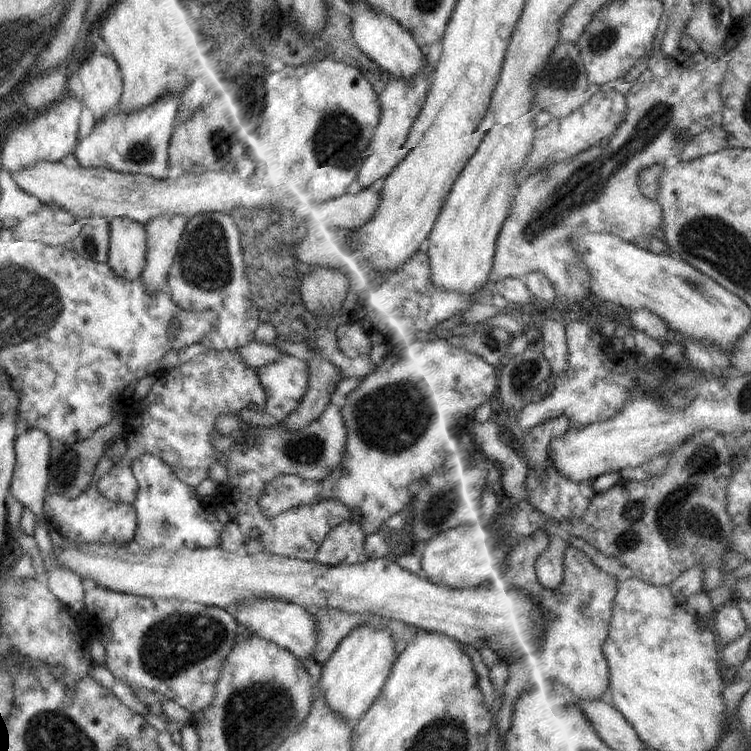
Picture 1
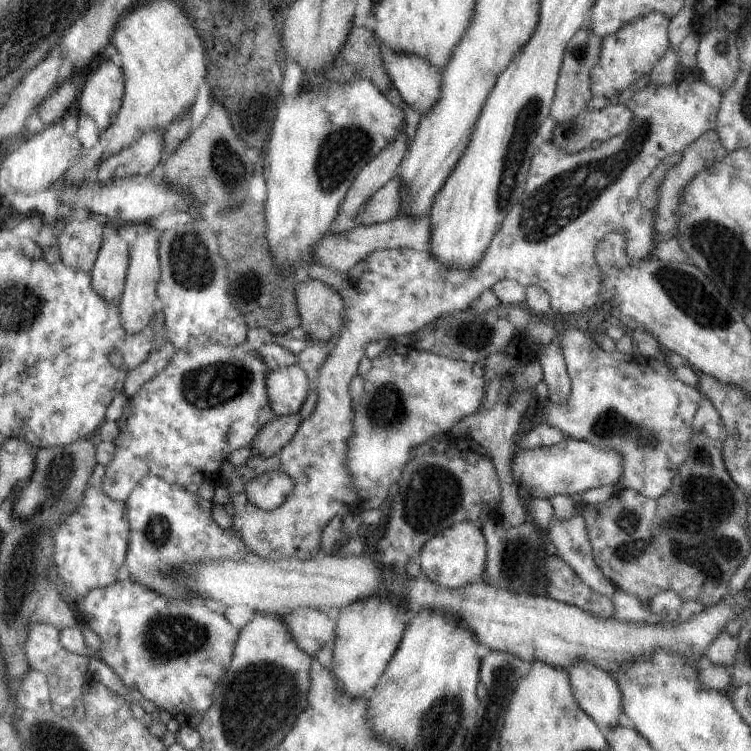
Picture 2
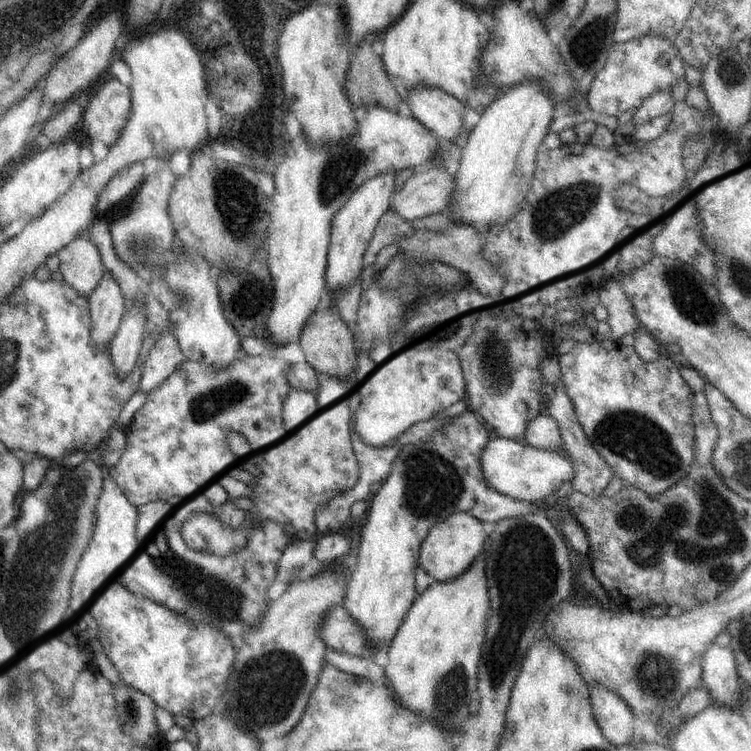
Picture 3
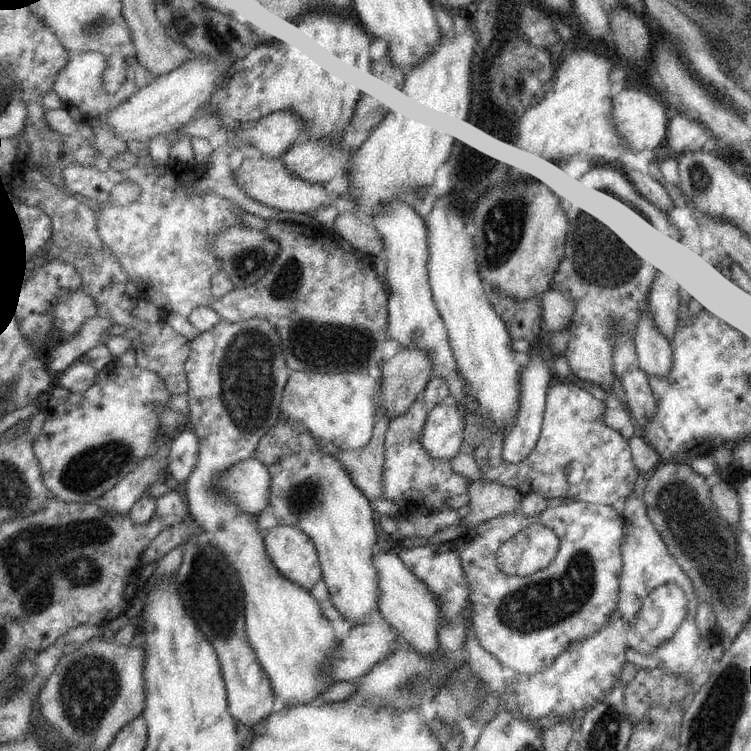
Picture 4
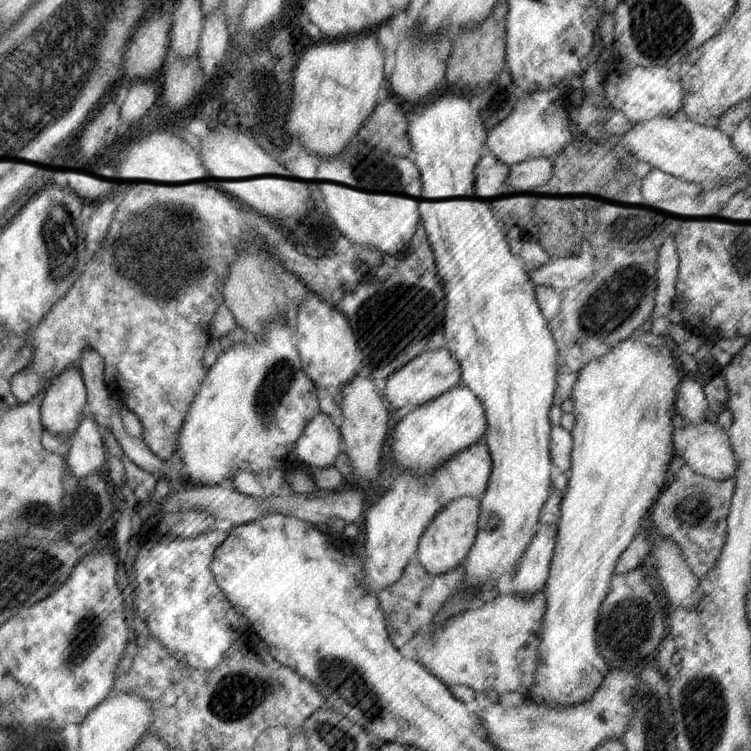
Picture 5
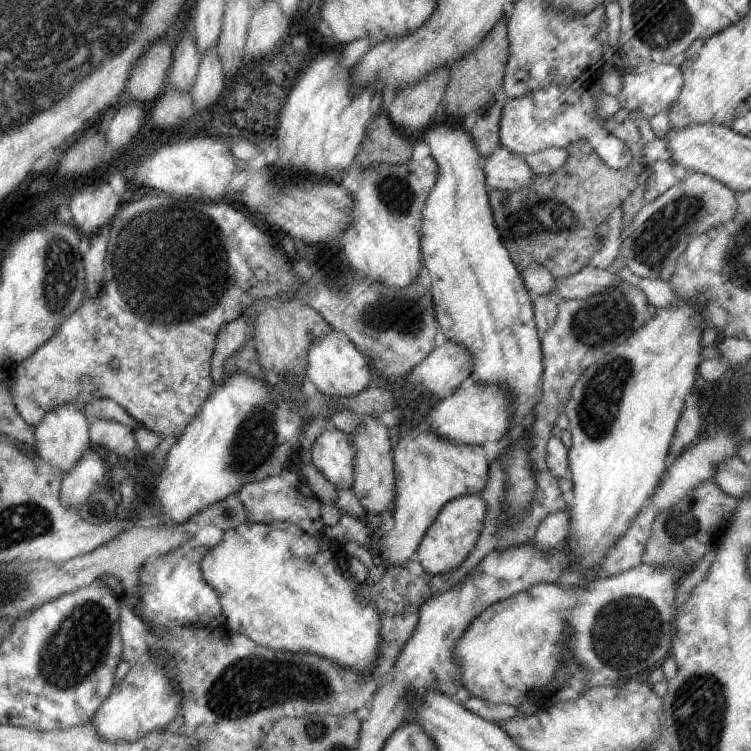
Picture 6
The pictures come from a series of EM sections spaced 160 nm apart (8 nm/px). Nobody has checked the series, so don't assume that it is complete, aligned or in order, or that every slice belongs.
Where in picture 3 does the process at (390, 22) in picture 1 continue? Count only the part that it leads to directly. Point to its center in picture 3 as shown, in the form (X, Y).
(443, 116)

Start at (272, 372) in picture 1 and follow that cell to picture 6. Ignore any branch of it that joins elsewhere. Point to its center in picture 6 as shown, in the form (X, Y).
(333, 455)

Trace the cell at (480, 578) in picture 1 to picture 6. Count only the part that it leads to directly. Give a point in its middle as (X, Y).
(450, 538)

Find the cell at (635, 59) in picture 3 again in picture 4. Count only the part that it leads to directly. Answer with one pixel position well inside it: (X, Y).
(80, 86)

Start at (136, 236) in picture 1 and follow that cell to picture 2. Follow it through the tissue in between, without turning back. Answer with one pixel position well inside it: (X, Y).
(108, 274)

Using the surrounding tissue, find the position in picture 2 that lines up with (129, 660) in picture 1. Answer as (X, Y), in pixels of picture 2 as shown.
(121, 657)

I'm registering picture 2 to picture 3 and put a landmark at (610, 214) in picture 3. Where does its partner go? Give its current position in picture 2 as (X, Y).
(603, 204)

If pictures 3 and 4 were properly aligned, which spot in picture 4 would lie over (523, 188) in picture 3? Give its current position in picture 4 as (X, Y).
(225, 191)

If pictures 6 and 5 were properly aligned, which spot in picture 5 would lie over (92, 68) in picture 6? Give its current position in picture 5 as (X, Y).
(91, 77)

